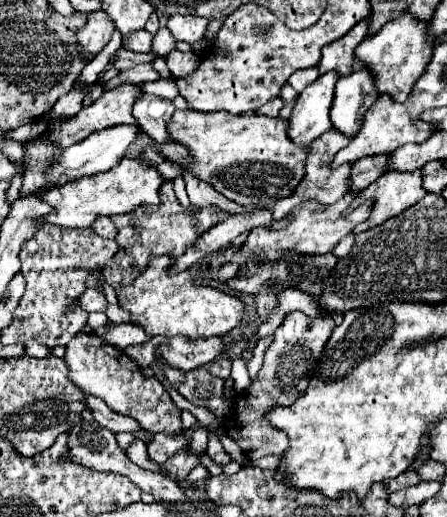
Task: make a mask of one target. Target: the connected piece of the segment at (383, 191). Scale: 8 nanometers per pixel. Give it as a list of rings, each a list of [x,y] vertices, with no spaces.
[[[387,171],[383,173],[375,183],[371,183],[367,189],[363,189],[355,201],[353,201],[353,209],[357,205],[361,205],[367,199],[375,201],[375,207],[369,215],[367,221],[363,221],[361,225],[357,225],[353,229],[353,233],[361,233],[367,229],[373,229],[381,223],[385,223],[389,217],[409,209],[411,205],[415,205],[417,201],[421,201],[421,197],[425,197],[425,189],[423,189],[423,171],[413,171],[413,173],[401,173],[401,171]]]

